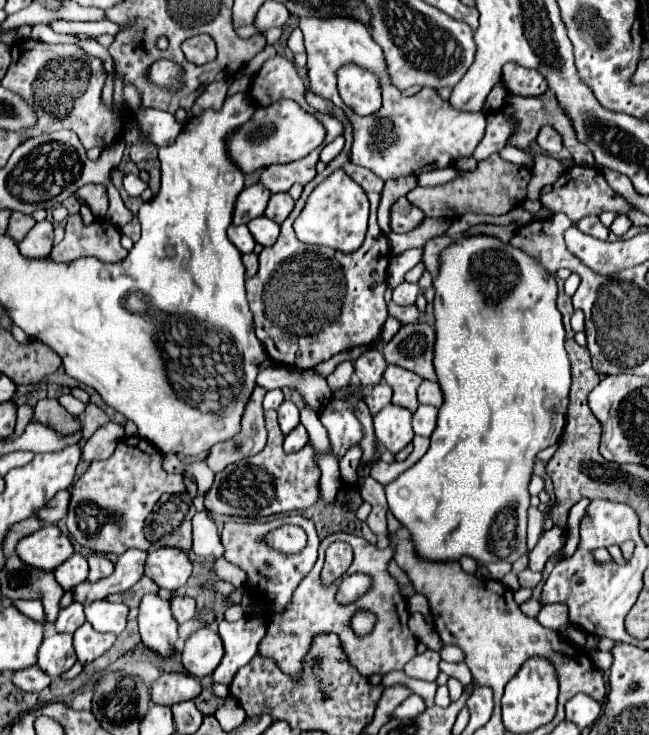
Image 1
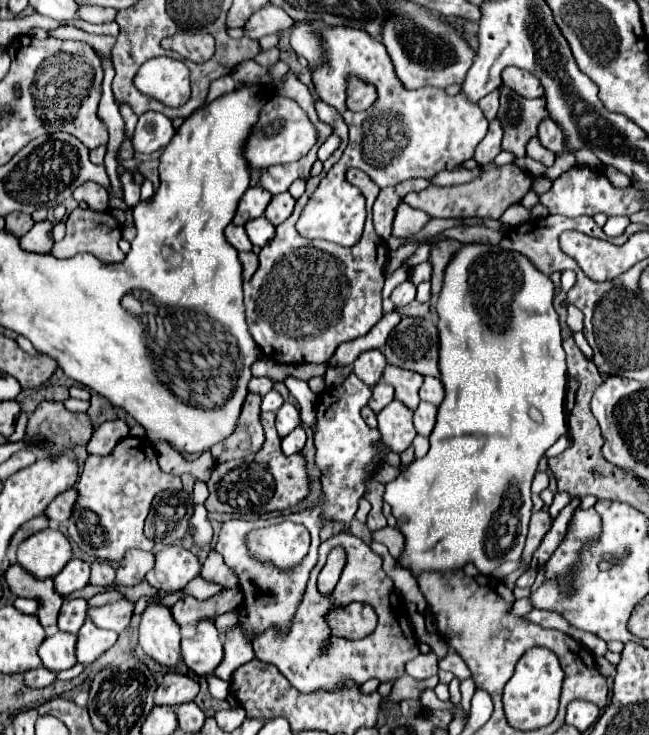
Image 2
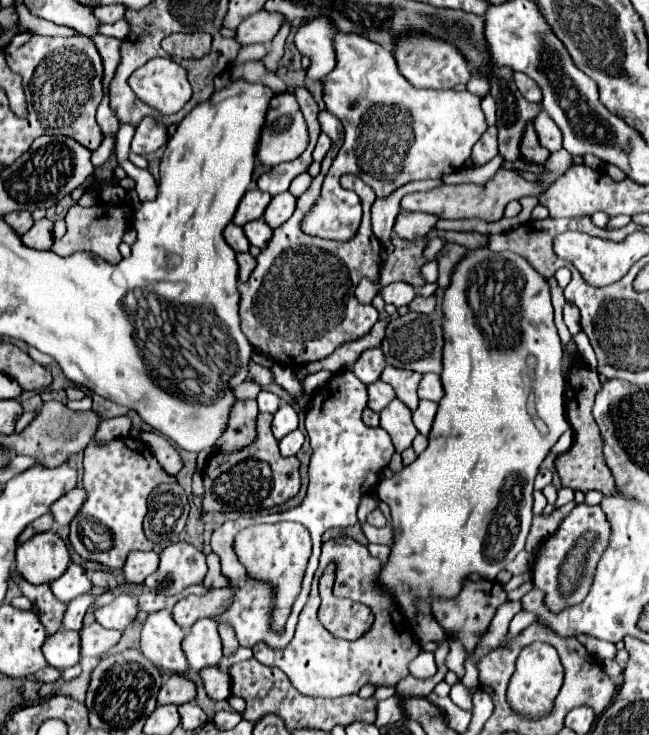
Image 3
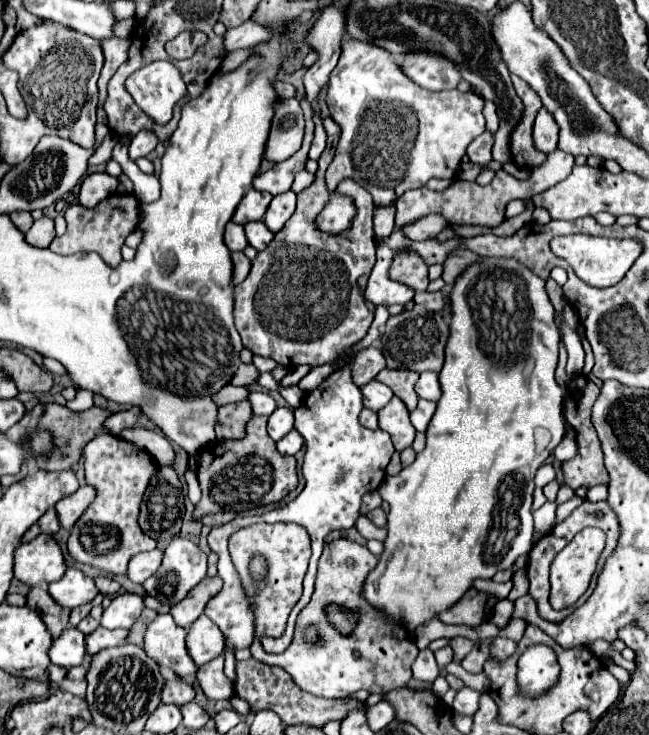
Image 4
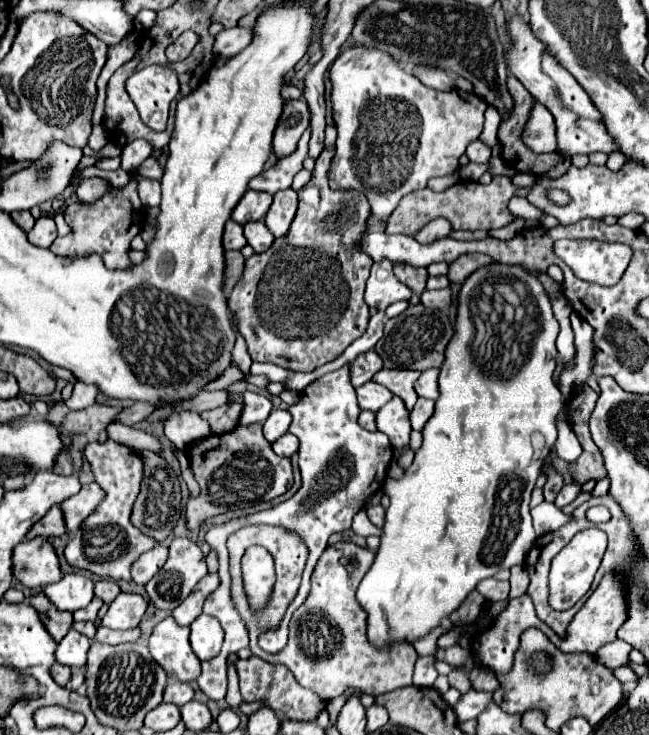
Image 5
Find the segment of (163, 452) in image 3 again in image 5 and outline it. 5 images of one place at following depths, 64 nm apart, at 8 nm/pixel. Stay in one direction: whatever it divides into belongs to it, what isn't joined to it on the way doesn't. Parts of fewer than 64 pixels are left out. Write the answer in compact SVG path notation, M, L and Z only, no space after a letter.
M108 424L108 438L120 442L120 444L126 444L130 448L136 448L136 450L150 450L150 452L160 452L162 446L160 446L160 440L144 430L136 430L132 426L124 426L124 424Z

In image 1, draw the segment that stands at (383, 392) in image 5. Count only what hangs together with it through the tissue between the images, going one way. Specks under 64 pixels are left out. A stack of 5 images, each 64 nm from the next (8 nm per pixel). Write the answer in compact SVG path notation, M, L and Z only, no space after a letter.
M380 382L376 386L372 386L364 398L364 402L368 404L370 408L370 414L378 414L384 406L390 404L390 398L392 398L392 388L386 384L386 382Z

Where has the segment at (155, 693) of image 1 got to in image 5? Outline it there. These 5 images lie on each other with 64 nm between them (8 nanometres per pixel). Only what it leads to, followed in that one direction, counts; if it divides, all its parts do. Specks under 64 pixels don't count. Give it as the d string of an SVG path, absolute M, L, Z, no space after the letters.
M172 680L172 682L168 682L168 686L164 690L164 702L172 702L176 706L184 706L192 698L194 698L194 690L188 682Z

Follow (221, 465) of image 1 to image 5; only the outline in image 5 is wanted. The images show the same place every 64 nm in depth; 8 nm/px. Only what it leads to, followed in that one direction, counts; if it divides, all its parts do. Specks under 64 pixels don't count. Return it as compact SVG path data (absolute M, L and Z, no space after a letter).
M220 406L204 412L202 416L210 422L214 434L228 434L238 428L242 406Z

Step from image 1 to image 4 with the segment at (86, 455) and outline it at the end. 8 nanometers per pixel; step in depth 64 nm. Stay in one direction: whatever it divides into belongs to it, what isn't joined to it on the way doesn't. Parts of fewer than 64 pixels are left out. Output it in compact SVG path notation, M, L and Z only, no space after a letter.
M130 408L130 410L124 410L124 412L118 412L118 414L112 414L112 418L108 418L104 422L104 430L112 436L120 436L122 430L126 428L132 428L136 424L136 418L138 418L140 410L138 408Z

